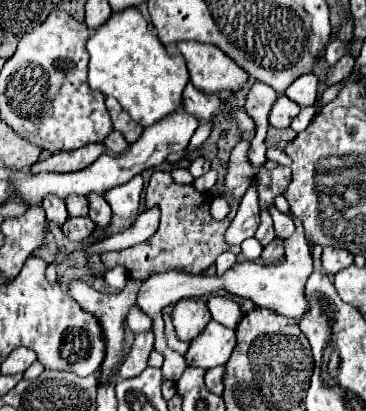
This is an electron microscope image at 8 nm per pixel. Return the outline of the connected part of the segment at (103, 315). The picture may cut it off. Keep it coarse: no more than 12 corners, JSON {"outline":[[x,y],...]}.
{"outline":[[82,280],[70,284],[82,310],[100,320],[106,358],[98,374],[108,384],[124,362],[124,322],[140,280],[102,294]]}

